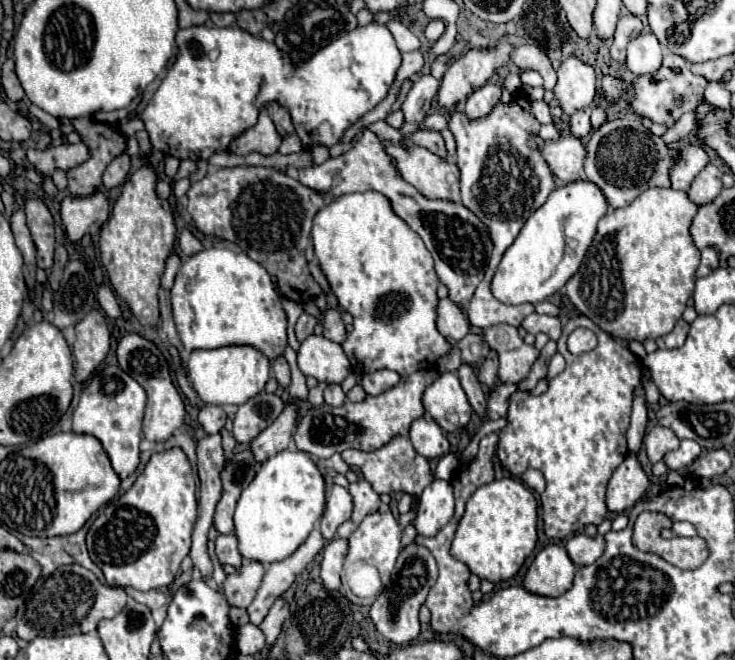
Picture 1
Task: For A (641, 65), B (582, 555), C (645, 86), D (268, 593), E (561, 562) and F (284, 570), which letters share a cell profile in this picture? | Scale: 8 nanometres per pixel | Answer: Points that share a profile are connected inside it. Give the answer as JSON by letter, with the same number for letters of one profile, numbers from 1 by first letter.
{"A":1,"B":2,"C":3,"D":4,"E":5,"F":4}

